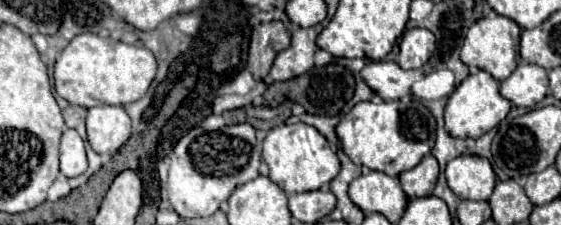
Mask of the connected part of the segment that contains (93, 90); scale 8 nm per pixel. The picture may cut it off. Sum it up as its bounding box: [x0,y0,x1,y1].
[55,34,157,108]

